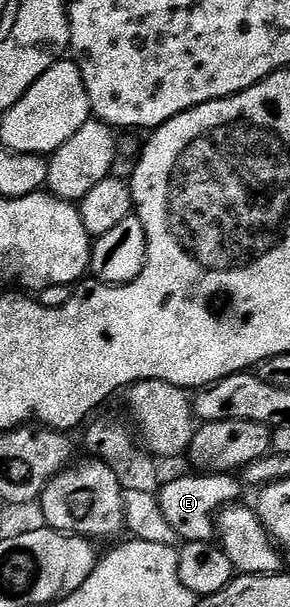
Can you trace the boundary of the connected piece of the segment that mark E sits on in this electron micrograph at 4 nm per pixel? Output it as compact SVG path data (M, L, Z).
M192 473L193 475L181 475L178 479L173 479L160 484L159 498L163 517L167 519L167 524L175 531L181 541L185 543L211 543L214 542L217 533L217 515L224 507L232 507L238 502L241 495L243 483L236 474L233 473Z

